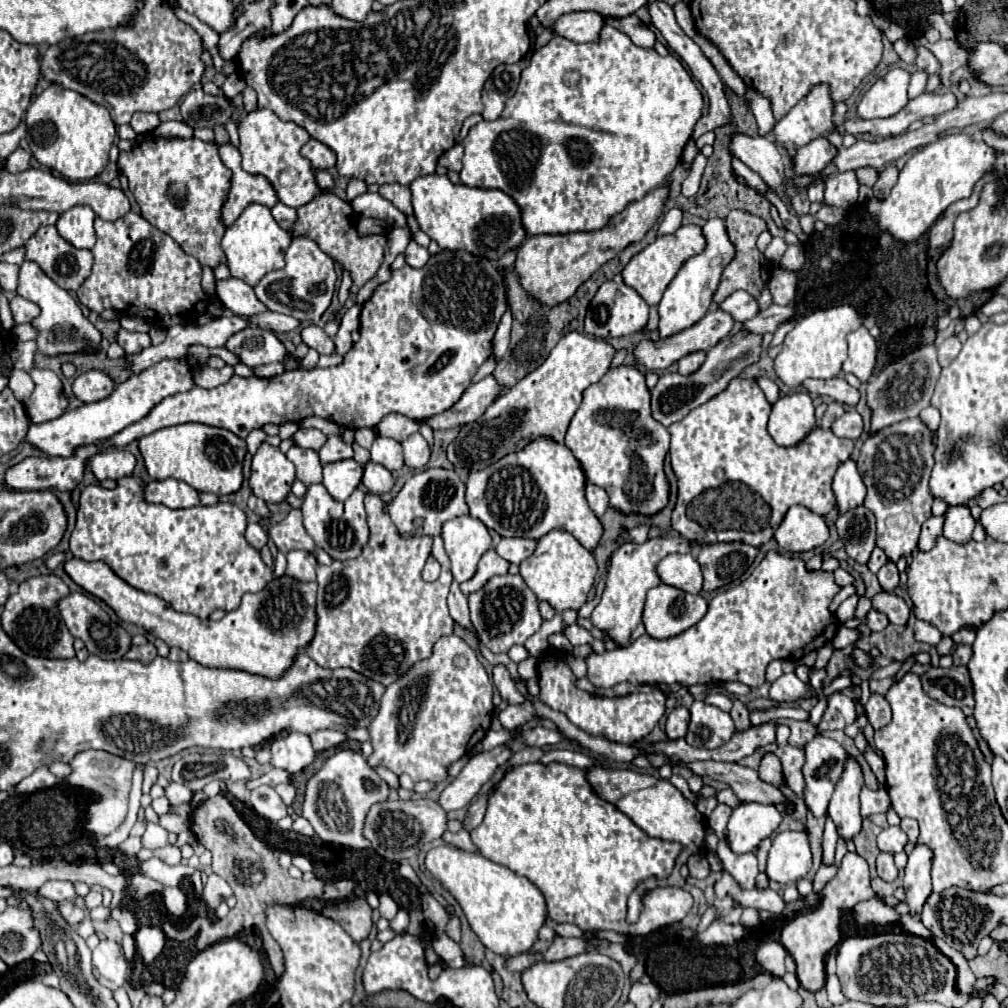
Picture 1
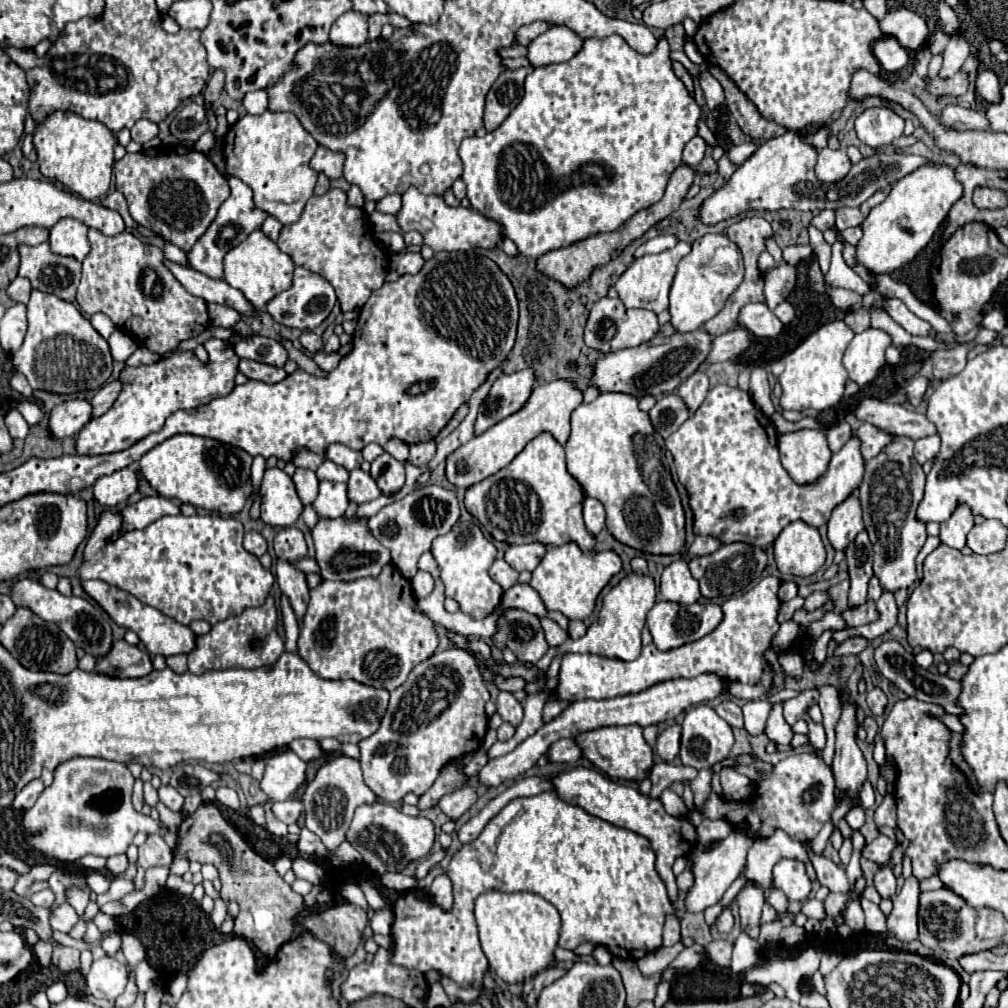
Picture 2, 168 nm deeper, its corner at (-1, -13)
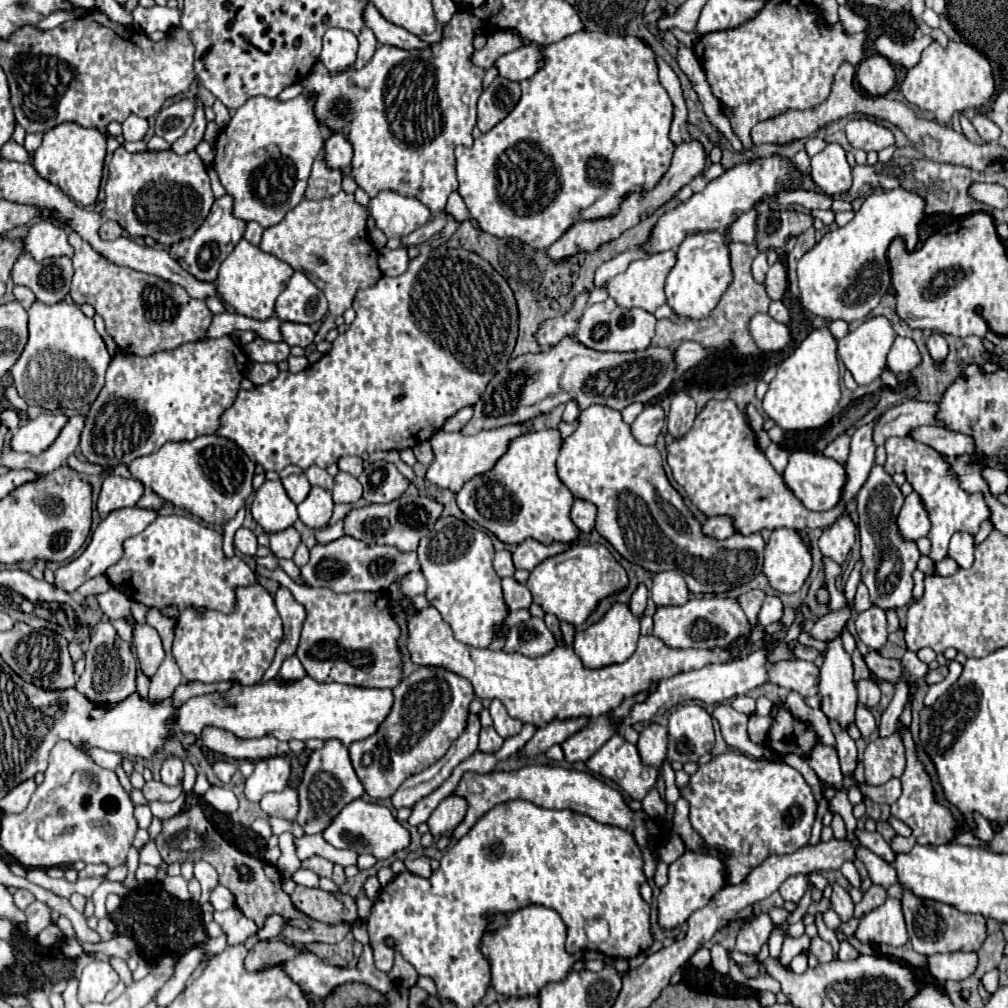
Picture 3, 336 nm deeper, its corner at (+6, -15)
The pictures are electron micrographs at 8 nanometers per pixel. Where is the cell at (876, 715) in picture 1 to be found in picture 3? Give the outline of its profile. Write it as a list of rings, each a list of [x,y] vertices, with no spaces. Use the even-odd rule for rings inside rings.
[[[859,679],[857,691],[859,691],[859,703],[863,703],[865,707],[875,707],[881,699],[879,685],[873,679]]]

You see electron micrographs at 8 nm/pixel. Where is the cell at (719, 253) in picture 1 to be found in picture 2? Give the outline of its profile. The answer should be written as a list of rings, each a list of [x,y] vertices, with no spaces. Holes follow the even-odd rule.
[[[710,233],[692,243],[692,251],[678,265],[672,289],[670,289],[670,323],[678,333],[698,331],[708,319],[712,319],[726,303],[726,299],[742,283],[744,265],[740,249],[720,233]]]

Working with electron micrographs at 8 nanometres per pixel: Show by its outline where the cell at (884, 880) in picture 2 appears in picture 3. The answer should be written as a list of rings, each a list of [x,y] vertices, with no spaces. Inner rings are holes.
[[[873,885],[873,887],[863,895],[863,899],[855,905],[855,917],[861,919],[865,913],[873,911],[875,907],[879,907],[885,899],[887,899],[887,891],[885,891],[883,887],[879,887],[879,885]]]

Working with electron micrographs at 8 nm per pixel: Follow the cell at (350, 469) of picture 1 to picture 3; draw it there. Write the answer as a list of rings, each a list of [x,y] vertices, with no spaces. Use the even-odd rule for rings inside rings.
[[[311,487],[307,499],[297,505],[297,511],[299,511],[299,519],[307,527],[311,527],[311,529],[325,527],[333,513],[331,491],[325,491],[321,487]]]

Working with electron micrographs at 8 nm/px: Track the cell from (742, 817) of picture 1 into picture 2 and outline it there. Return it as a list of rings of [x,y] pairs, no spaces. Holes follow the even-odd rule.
[[[734,829],[730,833],[730,837],[722,839],[720,845],[714,847],[712,851],[704,851],[702,845],[696,845],[692,849],[690,859],[694,863],[694,867],[692,867],[694,887],[688,891],[688,897],[686,897],[688,911],[704,911],[706,907],[714,905],[724,895],[724,891],[734,883],[734,879],[744,871],[746,855],[752,845],[754,845],[754,837],[746,837],[746,833],[738,833],[738,829]]]

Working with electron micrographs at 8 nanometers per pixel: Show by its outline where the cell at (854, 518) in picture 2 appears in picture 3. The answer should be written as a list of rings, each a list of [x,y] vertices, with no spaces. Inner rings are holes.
[[[841,517],[837,519],[827,531],[823,531],[821,539],[819,539],[819,549],[825,557],[833,559],[835,563],[843,565],[853,543],[855,543],[855,525],[851,521],[851,517]]]

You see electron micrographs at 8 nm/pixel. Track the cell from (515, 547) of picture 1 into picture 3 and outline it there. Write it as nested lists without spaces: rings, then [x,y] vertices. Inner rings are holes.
[[[527,539],[523,541],[517,551],[513,553],[513,563],[515,563],[515,569],[527,569],[527,571],[533,571],[543,559],[547,557],[553,557],[565,549],[569,549],[573,543],[551,543],[551,545],[543,545],[535,539]]]

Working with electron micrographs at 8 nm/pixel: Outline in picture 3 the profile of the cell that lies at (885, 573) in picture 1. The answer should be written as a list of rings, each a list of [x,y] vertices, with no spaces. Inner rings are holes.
[[[871,607],[863,613],[859,613],[857,621],[857,635],[859,639],[875,649],[881,651],[881,647],[887,643],[887,619],[885,619],[885,611],[879,607]]]

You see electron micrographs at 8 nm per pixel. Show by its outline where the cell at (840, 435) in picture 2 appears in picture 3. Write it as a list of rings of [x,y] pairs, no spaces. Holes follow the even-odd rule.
[[[839,435],[833,443],[829,443],[823,451],[825,457],[831,457],[835,459],[837,463],[847,463],[847,457],[849,457],[849,437],[847,435]]]

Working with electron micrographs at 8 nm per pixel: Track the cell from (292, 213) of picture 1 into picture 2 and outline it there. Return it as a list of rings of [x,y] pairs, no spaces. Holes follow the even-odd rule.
[[[268,217],[268,219],[262,223],[262,231],[264,231],[272,241],[278,239],[282,227],[284,227],[284,225],[282,225],[278,219],[274,219],[274,217]]]

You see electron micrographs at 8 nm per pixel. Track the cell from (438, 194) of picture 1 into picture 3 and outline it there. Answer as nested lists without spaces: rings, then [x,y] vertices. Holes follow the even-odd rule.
[[[381,191],[369,201],[369,215],[375,227],[387,237],[405,237],[431,219],[431,211],[415,197],[403,197],[395,191]]]

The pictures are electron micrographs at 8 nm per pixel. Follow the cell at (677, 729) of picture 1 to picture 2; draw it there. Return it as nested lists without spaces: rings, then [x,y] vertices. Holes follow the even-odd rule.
[[[672,723],[668,725],[660,735],[658,735],[658,741],[656,741],[656,749],[658,749],[658,755],[664,759],[664,761],[672,761],[678,751],[680,751],[680,737],[682,737],[682,727],[678,723]]]

